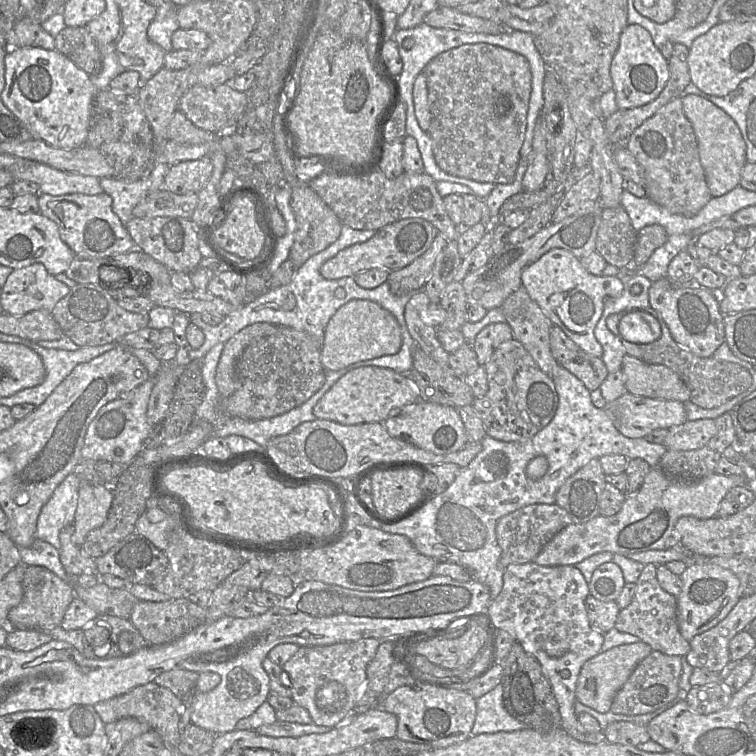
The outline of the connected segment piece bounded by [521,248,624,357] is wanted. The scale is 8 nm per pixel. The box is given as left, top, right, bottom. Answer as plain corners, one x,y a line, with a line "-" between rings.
553,248
525,267
521,279
522,286
554,325
559,326
584,351
602,357
603,348
594,335
594,329
603,313
605,300
620,296
624,290
624,282
619,276
591,274
573,253

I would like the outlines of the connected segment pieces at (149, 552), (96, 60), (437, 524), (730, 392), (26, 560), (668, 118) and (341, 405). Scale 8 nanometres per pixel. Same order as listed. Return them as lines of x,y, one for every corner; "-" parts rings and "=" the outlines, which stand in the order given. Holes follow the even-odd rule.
135,532
95,561
97,572
102,575
110,574
129,584
150,587
163,580
169,567
165,552
=
87,26
65,27
55,37
55,46
89,76
101,71
102,56
=
560,364
555,366
551,377
558,394
558,408
548,425
533,437
521,441
504,442
486,435
481,440
482,449
476,457
466,467
460,469
455,480
445,491
436,495
416,514
391,525
381,524
371,519
370,526
387,533
406,536
419,553
437,562
462,566
471,574
471,579
488,587
492,601
502,590
505,570
501,564
502,550
496,538
496,524
500,518
528,505
555,504
556,494
564,482
594,458
600,459
605,455
620,454
629,460
643,459
652,468
658,467
660,459
667,451
663,444
649,442
644,437
624,436
615,427
605,408
597,408
593,405
590,390
584,383
-
537,456
546,457
548,470
542,478
532,480
526,475
526,467
=
657,317
661,326
658,339
647,344
635,344
622,339
626,353
644,362
662,364
676,372
690,391
690,401
704,409
713,409
747,390
752,384
751,374
738,364
717,360
713,356
700,357
679,345
672,337
664,319
=
35,539
30,547
18,547
20,562
25,566
41,566
53,572
59,578
74,585
74,578
69,576
60,561
59,550
51,544
=
677,97
670,102
668,102
666,105
664,105
656,114
654,114
652,117
647,119
642,125
640,125
629,137
629,139
624,144
627,149
631,152
631,154
636,158
638,163
644,168
645,175
646,175
646,184
645,184
645,190
646,190
646,197
651,199
656,204
666,208
673,214
679,214
685,217
693,217
697,215
700,210
709,202
712,195
710,194
707,182
706,182
706,176
704,169
701,165
700,161
700,155
699,155
699,148
698,148
698,142
696,135
694,133
693,127
690,123
690,121
687,119
683,112
683,104
682,104
682,98
=
365,366
352,369
340,377
315,404
313,414
317,419
331,420
342,425
383,423
387,417
419,400
419,391
407,374
384,367

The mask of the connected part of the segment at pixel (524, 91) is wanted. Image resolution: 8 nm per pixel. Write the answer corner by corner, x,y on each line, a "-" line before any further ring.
465,44
439,54
422,72
426,76
431,114
427,134
432,141
432,153
438,167
449,175
480,183
513,182
526,136
532,93
528,60
519,53
491,44

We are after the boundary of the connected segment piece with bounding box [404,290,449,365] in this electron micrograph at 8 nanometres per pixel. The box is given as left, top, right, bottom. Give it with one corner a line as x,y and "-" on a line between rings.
424,290
417,291
407,302
404,319
410,336
415,344
440,365
449,365
449,353
442,347
437,339
437,327
424,324
419,312
430,303

